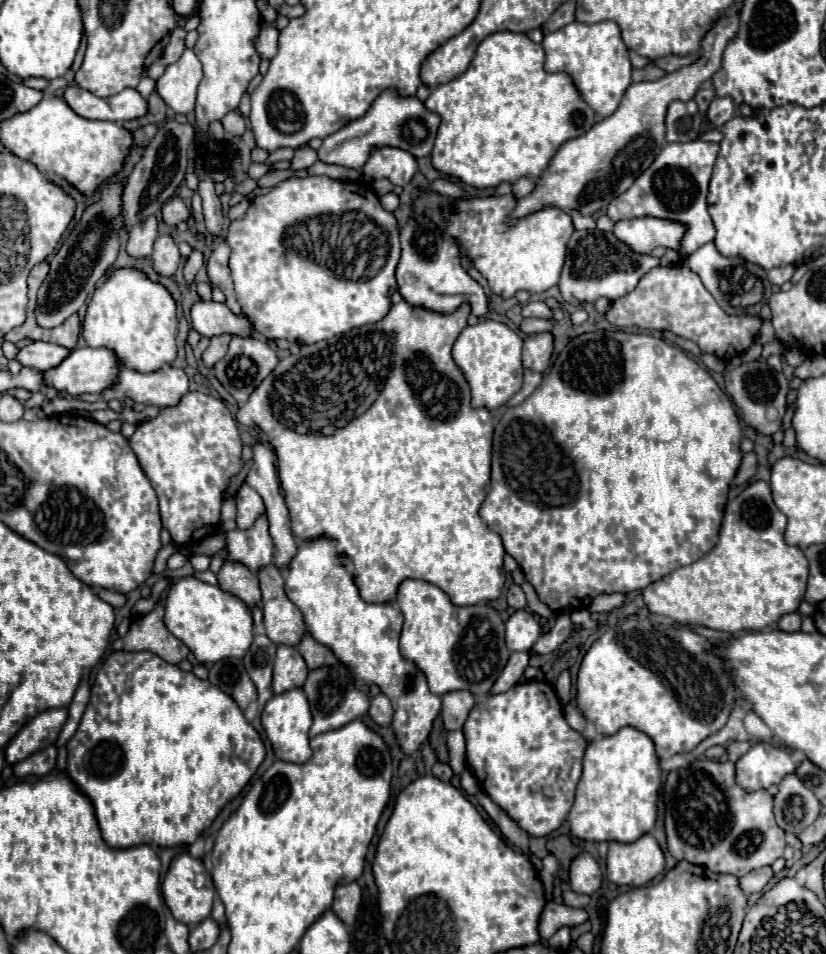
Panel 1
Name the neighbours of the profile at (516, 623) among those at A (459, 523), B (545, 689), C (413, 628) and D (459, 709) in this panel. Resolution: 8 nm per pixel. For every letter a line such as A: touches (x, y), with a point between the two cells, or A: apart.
A: apart
B: apart
C: touches (504, 638)
D: apart

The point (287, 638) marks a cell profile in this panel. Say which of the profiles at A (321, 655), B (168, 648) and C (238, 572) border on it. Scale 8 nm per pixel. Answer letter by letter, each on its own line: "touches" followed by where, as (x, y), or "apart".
A: touches (301, 638)
B: apart
C: touches (259, 587)

